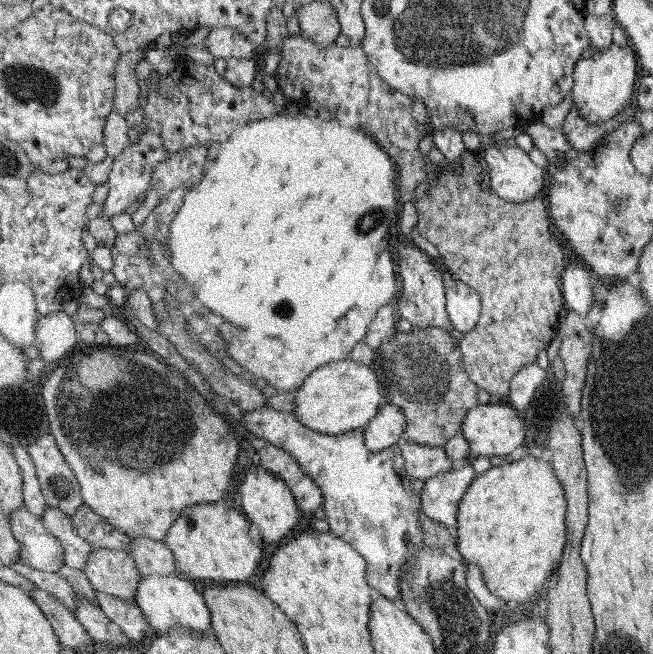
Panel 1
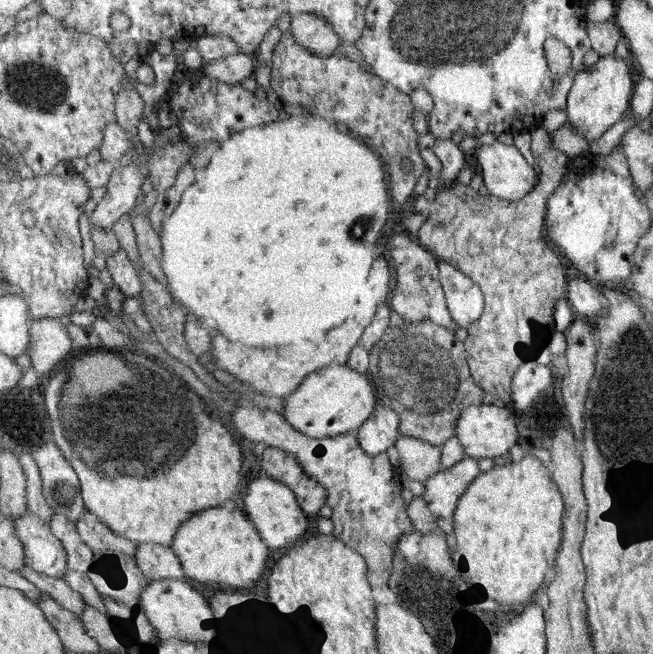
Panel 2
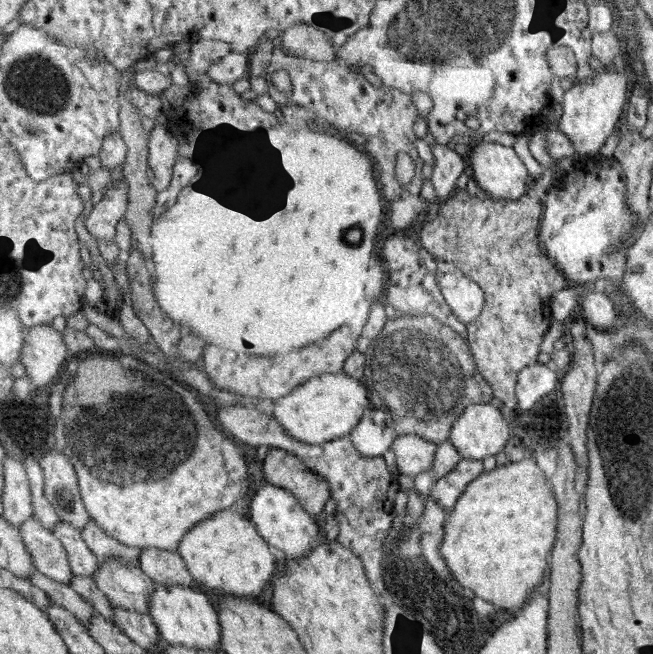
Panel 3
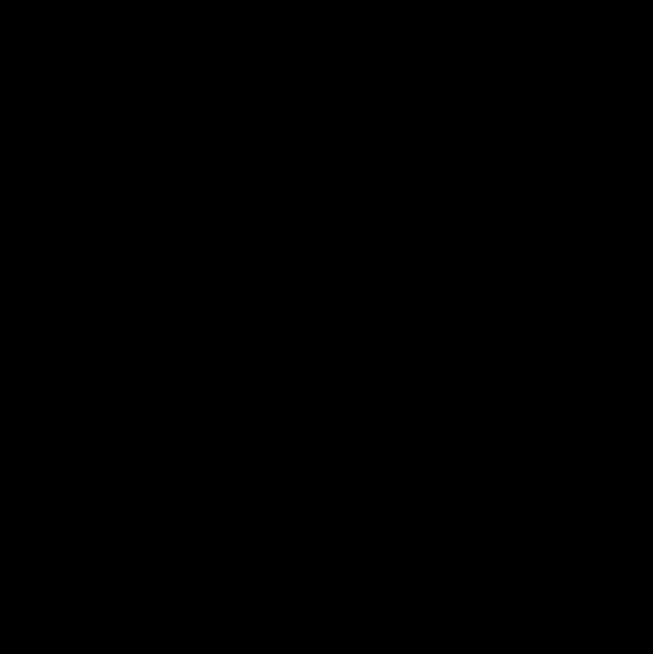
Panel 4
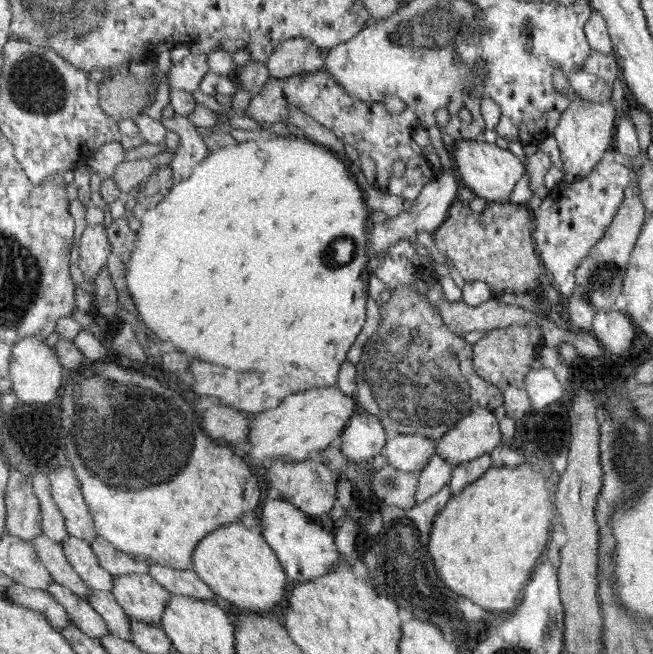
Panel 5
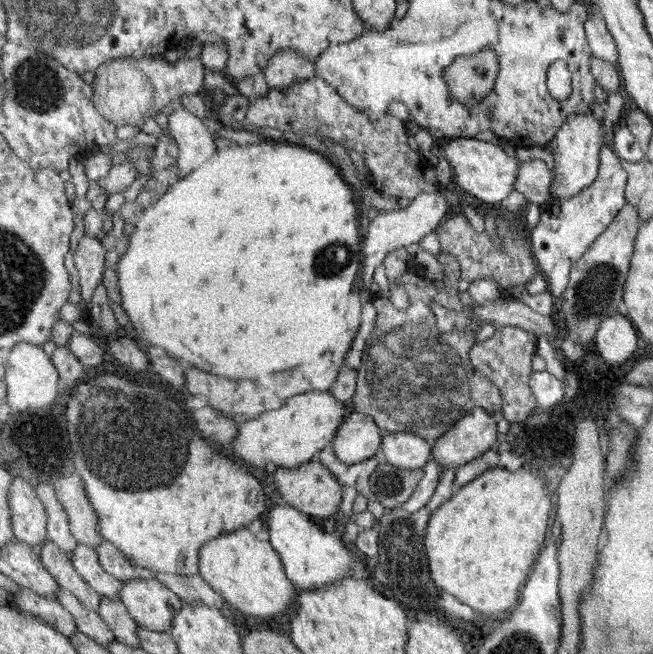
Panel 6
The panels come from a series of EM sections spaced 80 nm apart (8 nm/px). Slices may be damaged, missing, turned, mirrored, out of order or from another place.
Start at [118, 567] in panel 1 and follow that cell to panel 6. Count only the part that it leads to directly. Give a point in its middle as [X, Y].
[153, 605]

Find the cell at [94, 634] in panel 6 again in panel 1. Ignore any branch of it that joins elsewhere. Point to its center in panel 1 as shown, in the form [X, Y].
[43, 580]

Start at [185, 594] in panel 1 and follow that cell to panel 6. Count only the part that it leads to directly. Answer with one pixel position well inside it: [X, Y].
[206, 637]

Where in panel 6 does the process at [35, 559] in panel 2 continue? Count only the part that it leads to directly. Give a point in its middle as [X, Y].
[57, 560]

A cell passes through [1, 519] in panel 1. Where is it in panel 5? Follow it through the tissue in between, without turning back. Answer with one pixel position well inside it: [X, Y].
[17, 557]

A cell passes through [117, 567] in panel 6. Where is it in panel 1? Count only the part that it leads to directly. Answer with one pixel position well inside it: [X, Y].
[98, 531]

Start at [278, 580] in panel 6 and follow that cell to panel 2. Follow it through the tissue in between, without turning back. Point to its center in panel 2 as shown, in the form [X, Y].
[223, 547]

